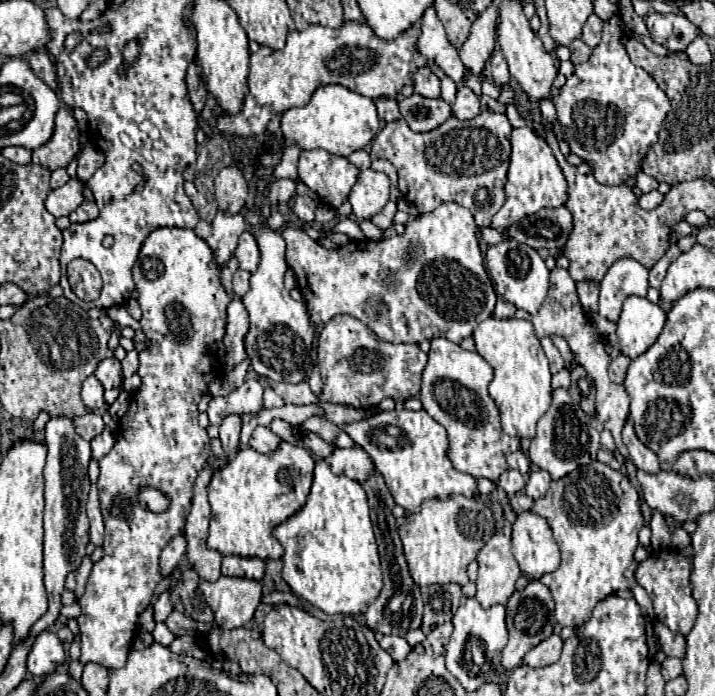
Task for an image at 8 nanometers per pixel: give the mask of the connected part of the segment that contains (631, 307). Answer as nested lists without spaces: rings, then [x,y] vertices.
[[[629,296],[623,302],[623,312],[617,322],[621,352],[629,358],[641,356],[655,344],[663,326],[665,312],[659,304],[653,304],[647,298]]]

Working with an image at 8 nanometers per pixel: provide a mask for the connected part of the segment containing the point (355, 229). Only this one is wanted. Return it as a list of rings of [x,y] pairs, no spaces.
[[[349,218],[333,224],[329,230],[331,230],[331,232],[343,232],[343,234],[347,234],[351,240],[361,240],[361,238],[363,238],[357,222],[353,222],[353,220],[349,220]]]

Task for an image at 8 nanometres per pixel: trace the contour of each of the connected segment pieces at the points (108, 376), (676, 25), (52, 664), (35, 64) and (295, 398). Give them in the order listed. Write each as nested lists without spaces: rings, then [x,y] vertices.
[[[105,358],[99,362],[95,370],[97,380],[103,384],[105,390],[121,386],[121,362],[117,358]]]
[[[653,12],[645,18],[645,22],[651,40],[665,46],[669,52],[685,50],[699,36],[699,28],[695,28],[695,24],[691,24],[685,16]]]
[[[43,630],[35,636],[33,646],[27,656],[27,670],[33,676],[43,676],[47,672],[55,672],[63,668],[67,654],[63,650],[63,642],[53,630]]]
[[[35,50],[29,56],[29,64],[33,68],[33,72],[51,88],[57,88],[57,76],[55,76],[55,66],[49,58],[49,54],[45,50]]]
[[[307,380],[299,382],[299,384],[287,384],[287,382],[279,382],[273,386],[275,392],[289,404],[309,404],[309,402],[317,402],[315,394],[311,392]]]

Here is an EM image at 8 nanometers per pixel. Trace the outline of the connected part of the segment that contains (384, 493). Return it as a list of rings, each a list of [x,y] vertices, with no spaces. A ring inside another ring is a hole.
[[[375,470],[371,480],[367,480],[367,484],[363,484],[367,496],[369,496],[369,506],[371,506],[371,522],[373,522],[373,530],[375,530],[375,538],[377,538],[377,546],[379,546],[379,556],[381,556],[381,574],[383,574],[383,590],[377,596],[377,600],[373,604],[369,604],[367,612],[365,612],[365,620],[367,626],[377,632],[377,634],[395,634],[395,636],[405,636],[409,630],[415,630],[421,626],[421,616],[423,616],[423,600],[421,600],[421,592],[419,586],[413,582],[411,574],[409,574],[409,566],[403,554],[403,546],[397,534],[397,524],[395,518],[391,514],[395,502],[383,482],[383,478],[379,476],[379,472]]]

